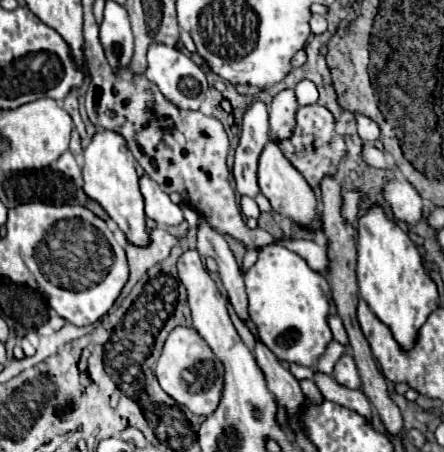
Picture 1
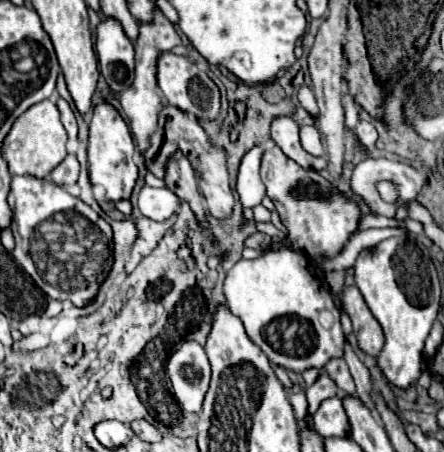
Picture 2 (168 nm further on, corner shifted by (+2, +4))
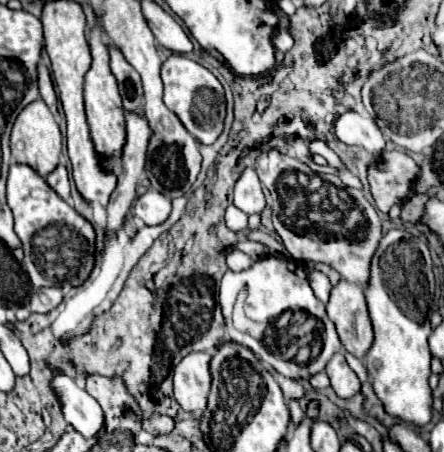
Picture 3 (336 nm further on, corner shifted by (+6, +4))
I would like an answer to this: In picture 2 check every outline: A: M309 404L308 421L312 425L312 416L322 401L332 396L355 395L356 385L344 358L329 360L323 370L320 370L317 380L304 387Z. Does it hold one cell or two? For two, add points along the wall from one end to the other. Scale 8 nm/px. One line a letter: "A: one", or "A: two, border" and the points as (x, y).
A: two, border (321, 370), (336, 384), (340, 393)

